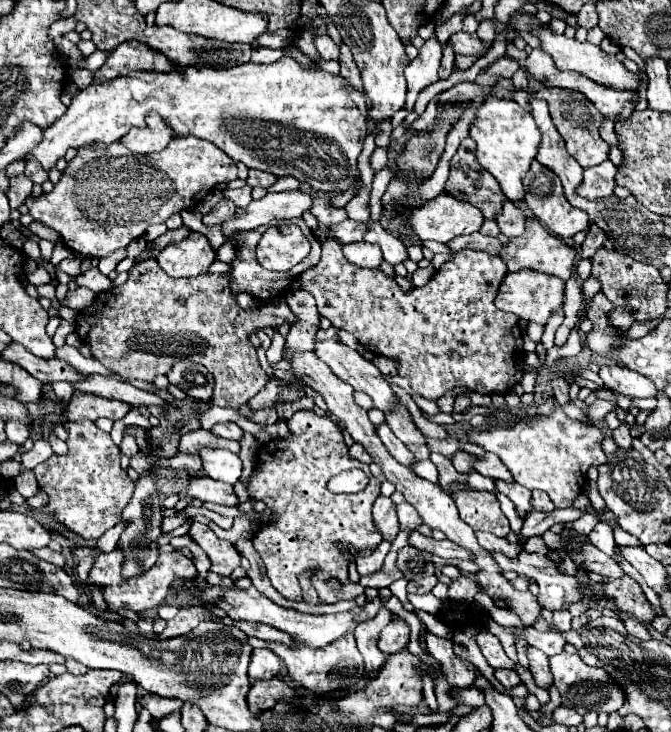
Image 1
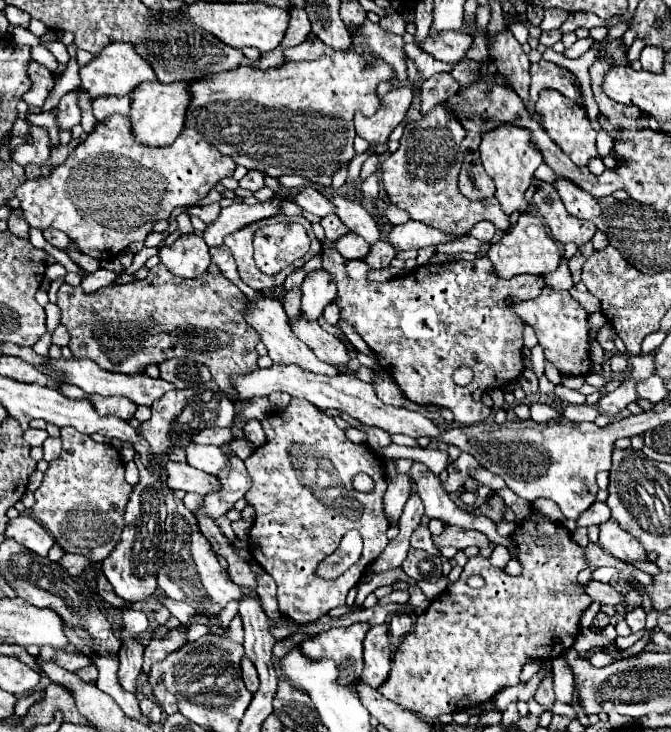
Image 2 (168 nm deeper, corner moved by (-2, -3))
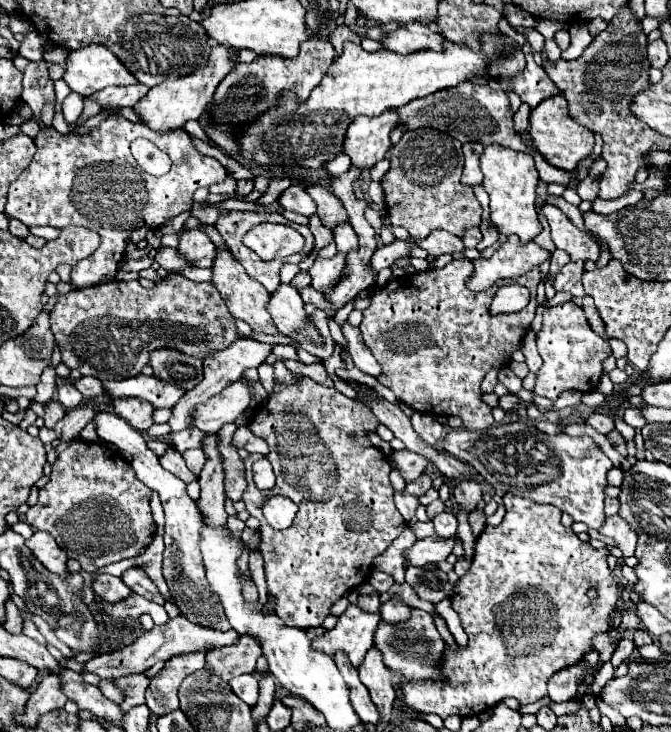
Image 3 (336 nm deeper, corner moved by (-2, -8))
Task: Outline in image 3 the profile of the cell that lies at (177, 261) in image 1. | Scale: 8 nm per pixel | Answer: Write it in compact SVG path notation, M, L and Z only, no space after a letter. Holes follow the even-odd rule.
M158 248L154 260L162 268L168 268L168 270L182 270L182 268L192 266L192 264L184 264L184 260L180 260L180 254L174 248Z

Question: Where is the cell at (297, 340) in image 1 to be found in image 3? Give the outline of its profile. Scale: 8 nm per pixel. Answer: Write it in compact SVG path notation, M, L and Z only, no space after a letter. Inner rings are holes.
M338 252L334 258L322 258L322 256L318 256L316 262L310 268L312 288L320 290L324 294L332 292L334 286L336 286L336 282L338 282L338 276L340 276L344 264L346 264L346 254L342 254L342 252Z

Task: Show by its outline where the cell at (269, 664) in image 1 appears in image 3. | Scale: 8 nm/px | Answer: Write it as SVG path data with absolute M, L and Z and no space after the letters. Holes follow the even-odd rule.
M244 674L244 676L238 676L236 680L230 680L230 690L244 702L248 702L250 706L256 704L258 700L258 680L254 674Z

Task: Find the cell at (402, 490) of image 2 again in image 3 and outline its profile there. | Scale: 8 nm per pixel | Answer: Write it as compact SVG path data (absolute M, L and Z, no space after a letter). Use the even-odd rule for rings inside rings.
M402 450L402 452L394 452L394 462L396 462L396 468L402 472L404 480L414 480L416 476L420 476L426 466L428 466L428 460L420 454L414 454L410 450Z

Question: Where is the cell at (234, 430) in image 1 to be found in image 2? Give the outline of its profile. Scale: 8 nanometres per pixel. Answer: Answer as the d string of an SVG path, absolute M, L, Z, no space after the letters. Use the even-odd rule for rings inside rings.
M210 427L210 429L204 429L200 431L194 441L196 443L206 443L206 445L226 445L228 441L232 439L232 431L230 427Z

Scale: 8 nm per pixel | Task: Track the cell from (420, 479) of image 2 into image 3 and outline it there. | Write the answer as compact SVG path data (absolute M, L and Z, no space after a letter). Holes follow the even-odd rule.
M442 512L434 518L434 528L436 528L436 534L440 538L452 538L456 536L456 528L458 528L458 520L454 514L448 514L448 512Z

